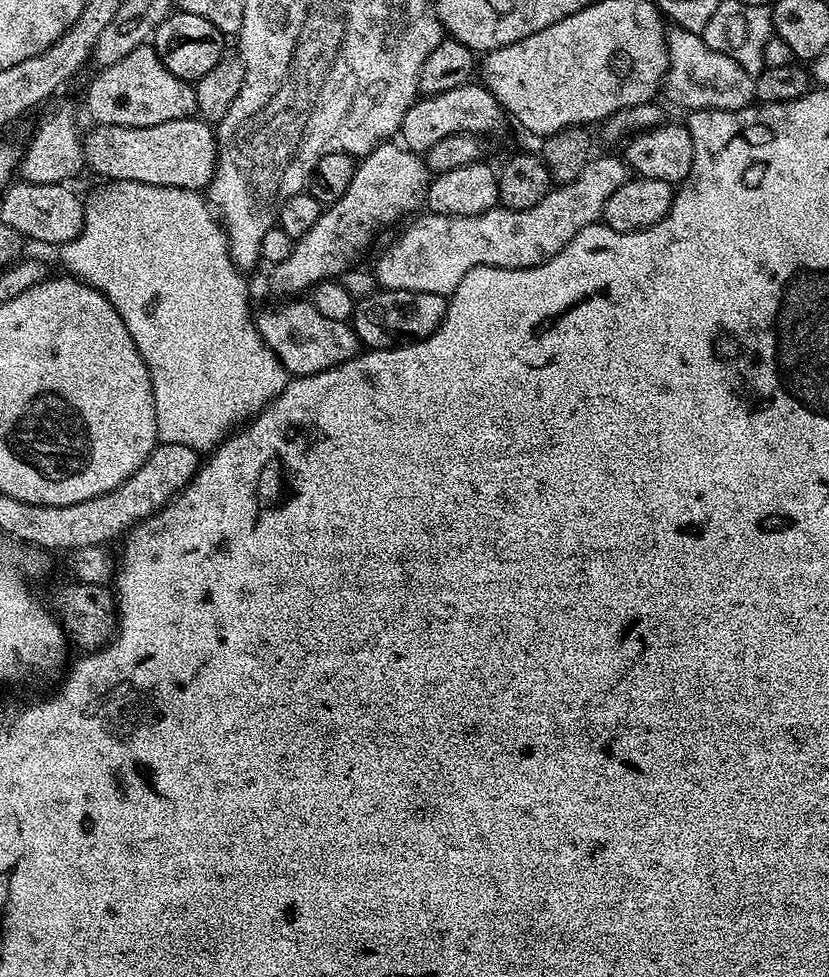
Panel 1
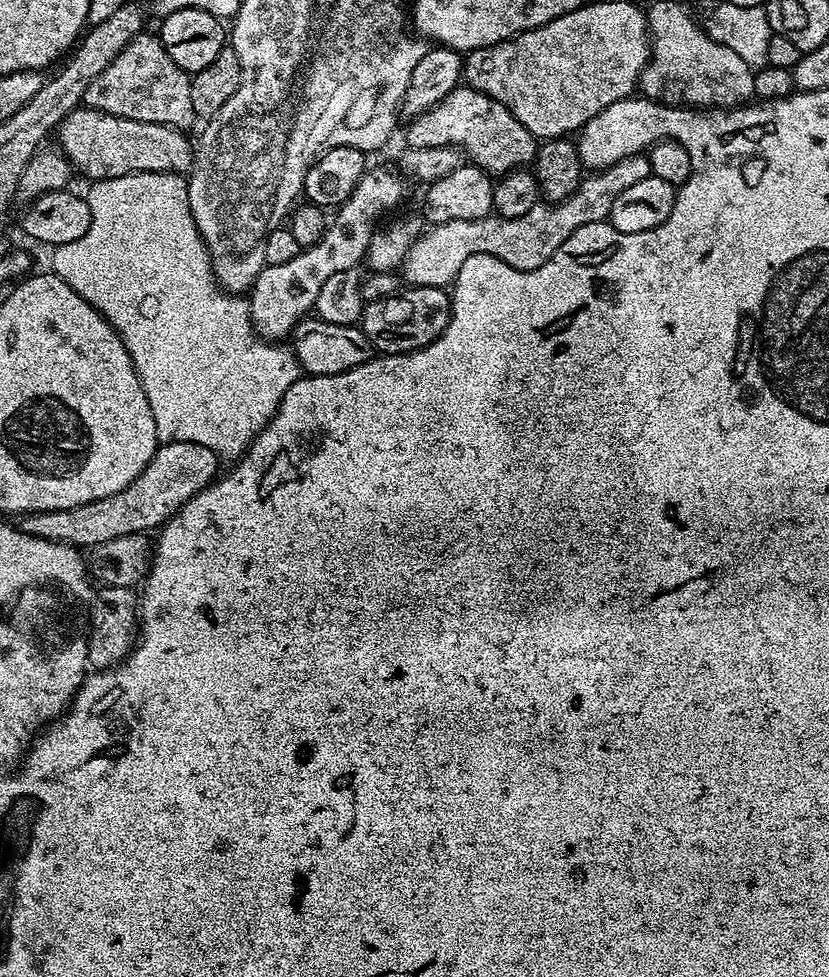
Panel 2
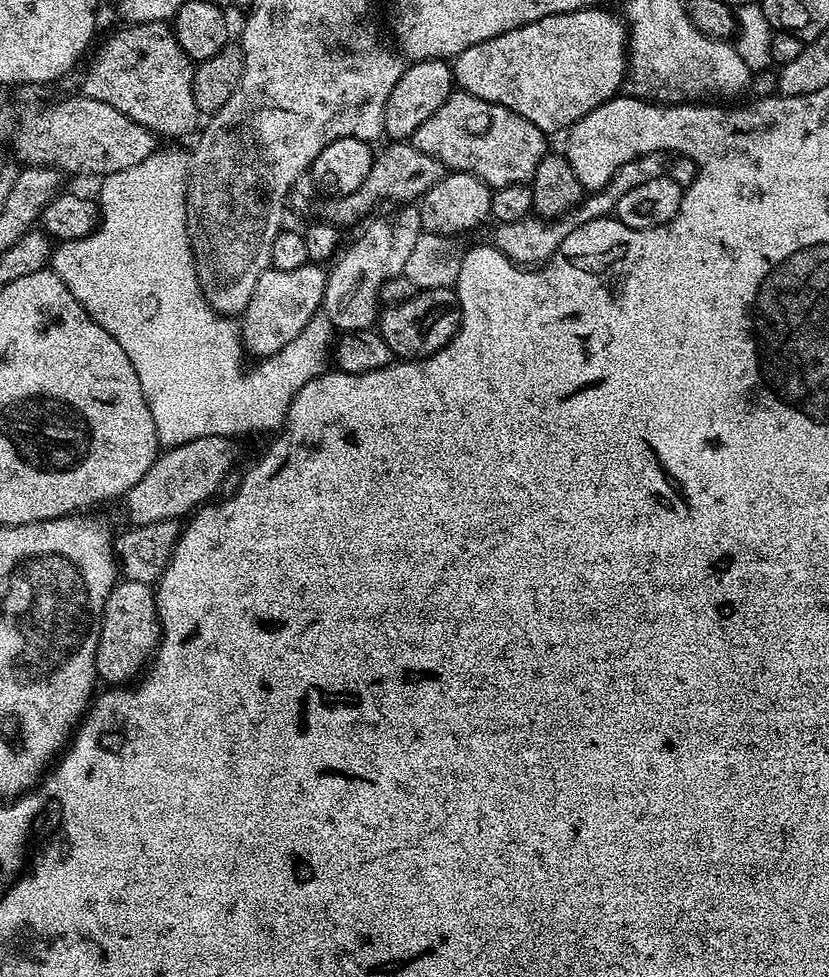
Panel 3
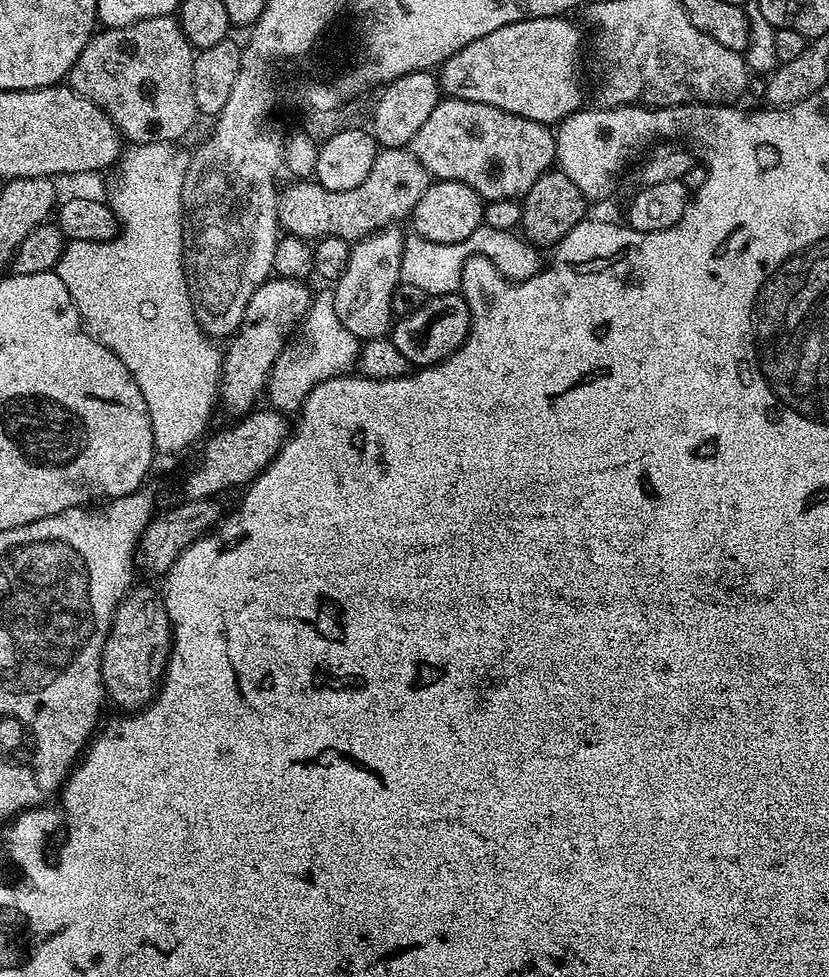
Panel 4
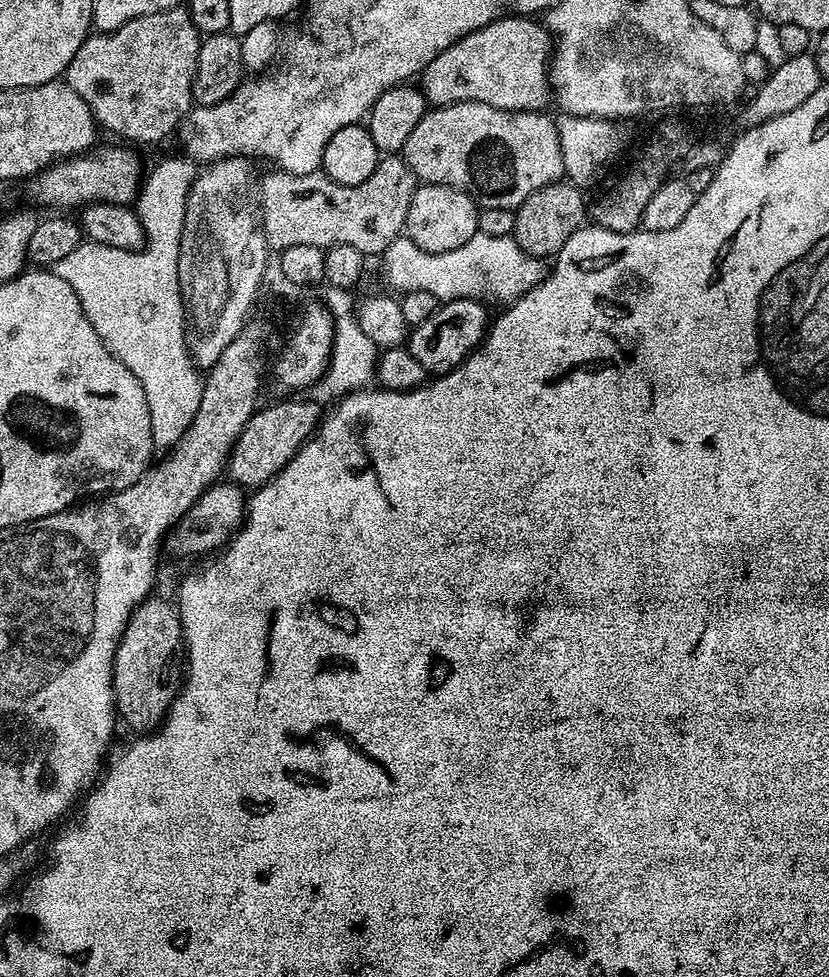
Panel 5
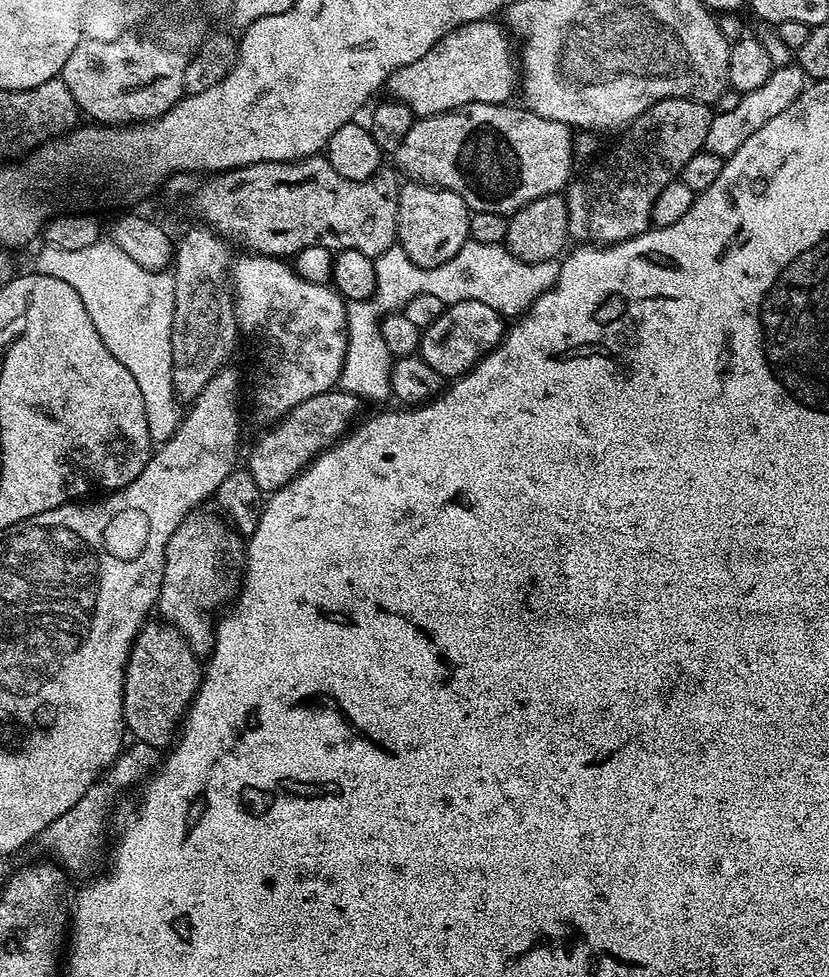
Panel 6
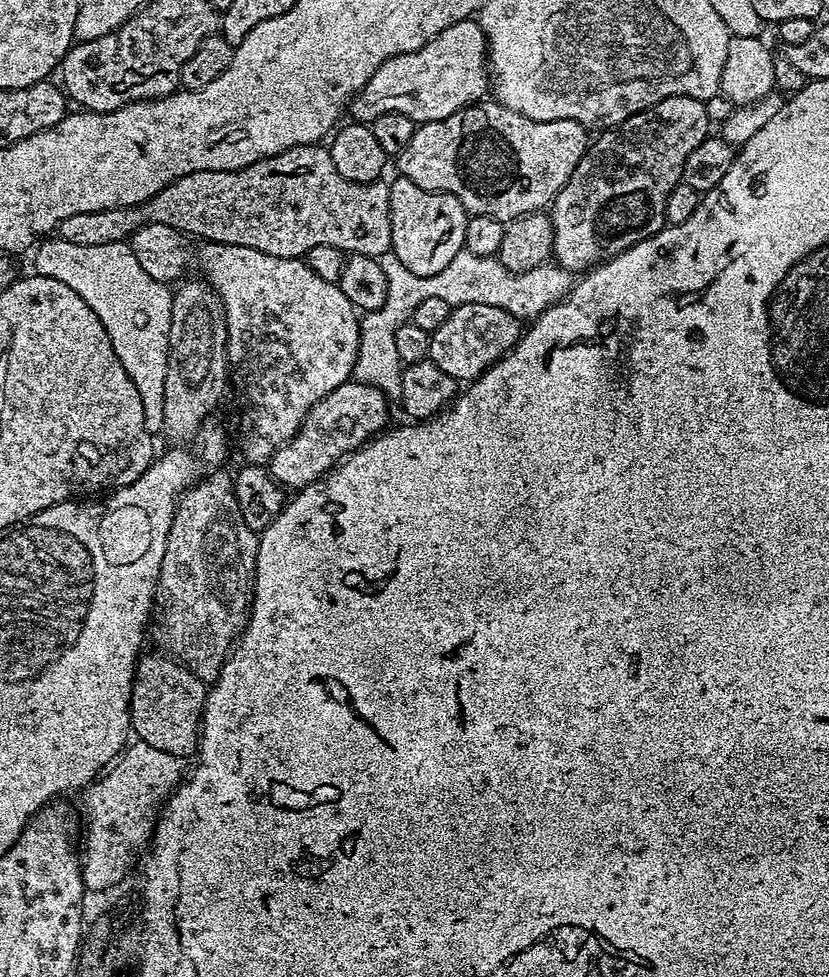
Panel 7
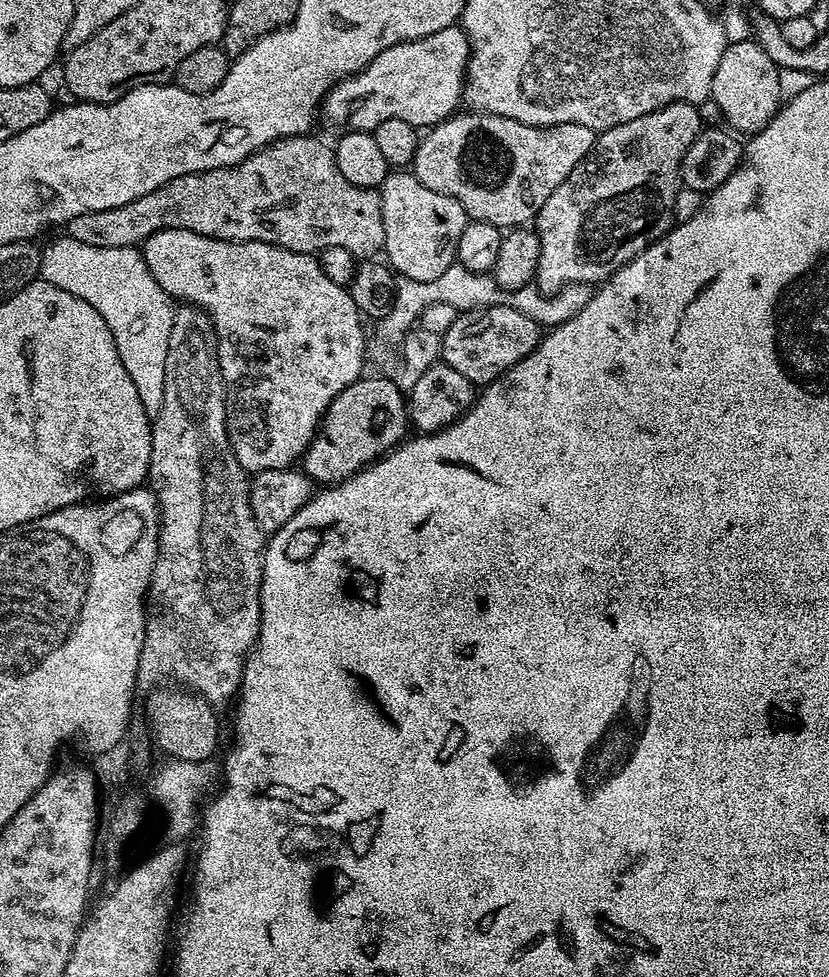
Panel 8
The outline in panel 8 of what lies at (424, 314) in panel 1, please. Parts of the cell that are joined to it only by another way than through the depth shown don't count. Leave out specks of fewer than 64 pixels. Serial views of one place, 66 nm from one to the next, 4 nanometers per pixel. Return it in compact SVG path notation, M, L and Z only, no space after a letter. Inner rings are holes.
M507 302L489 308L475 308L473 312L459 313L454 326L444 332L440 358L443 363L458 370L458 374L462 374L462 378L469 380L473 386L493 384L499 376L510 371L518 362L522 362L526 354L530 354L540 345L541 335L541 325L536 324L534 318L522 314L522 310L514 310Z

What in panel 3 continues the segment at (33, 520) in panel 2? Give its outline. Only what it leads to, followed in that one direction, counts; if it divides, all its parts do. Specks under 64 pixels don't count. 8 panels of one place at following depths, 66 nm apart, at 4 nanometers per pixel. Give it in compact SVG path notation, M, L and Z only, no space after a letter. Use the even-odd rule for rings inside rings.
M207 436L161 451L150 470L146 470L146 474L142 474L142 478L138 478L122 497L127 523L135 526L180 520L207 505L232 468L232 444L233 441L226 436Z

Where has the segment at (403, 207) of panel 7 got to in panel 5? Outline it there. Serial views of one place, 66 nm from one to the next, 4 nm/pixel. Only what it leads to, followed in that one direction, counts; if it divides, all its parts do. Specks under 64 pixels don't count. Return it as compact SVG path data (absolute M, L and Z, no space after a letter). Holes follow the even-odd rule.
M421 183L414 190L414 198L410 198L410 210L406 210L404 232L412 239L414 246L418 246L430 254L446 254L446 250L458 250L462 246L462 242L470 242L470 238L474 238L474 234L478 230L479 217L480 208L476 201L462 190L441 184Z

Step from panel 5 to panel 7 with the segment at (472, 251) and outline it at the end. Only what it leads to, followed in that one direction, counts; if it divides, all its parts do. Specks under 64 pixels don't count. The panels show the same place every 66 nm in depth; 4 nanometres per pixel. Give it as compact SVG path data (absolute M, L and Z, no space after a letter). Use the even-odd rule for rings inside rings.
M390 250L379 257L382 270L386 270L388 293L386 302L378 310L365 312L360 316L360 332L372 326L372 332L378 334L378 340L384 344L384 350L392 350L398 354L398 346L394 346L394 338L400 327L409 323L414 310L426 298L442 298L450 305L458 304L485 304L498 306L506 310L511 316L521 322L536 320L543 312L550 310L559 300L564 300L572 290L574 283L573 273L567 272L555 262L542 266L534 266L534 270L525 272L511 272L502 266L496 256L479 256L470 254L467 250L460 252L446 266L446 270L438 270L438 274L419 276L410 274L402 262L398 262L396 255Z

